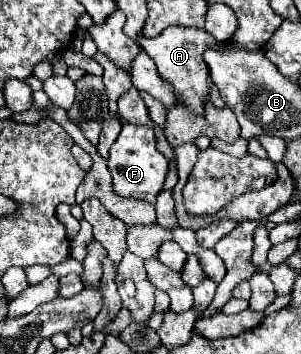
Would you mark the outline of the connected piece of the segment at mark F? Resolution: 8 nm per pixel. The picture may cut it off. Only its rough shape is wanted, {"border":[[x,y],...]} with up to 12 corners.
{"border":[[125,122],[109,150],[113,190],[155,204],[169,160],[155,130]]}

